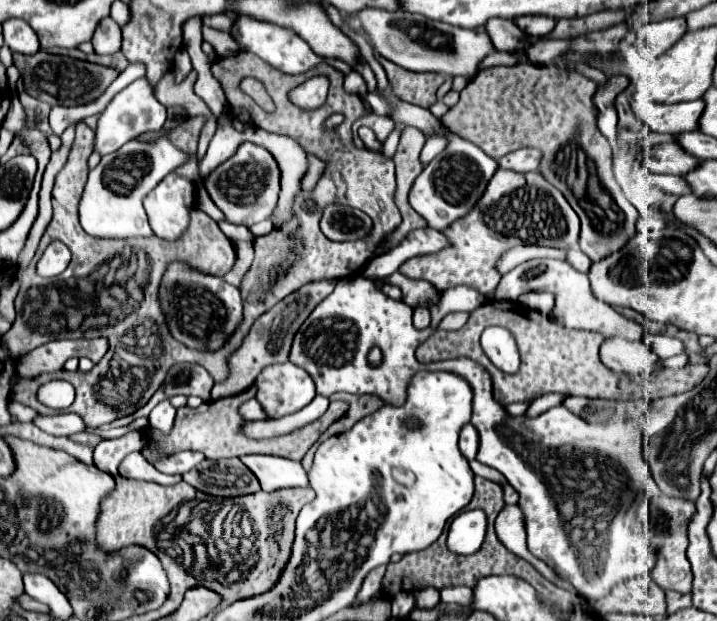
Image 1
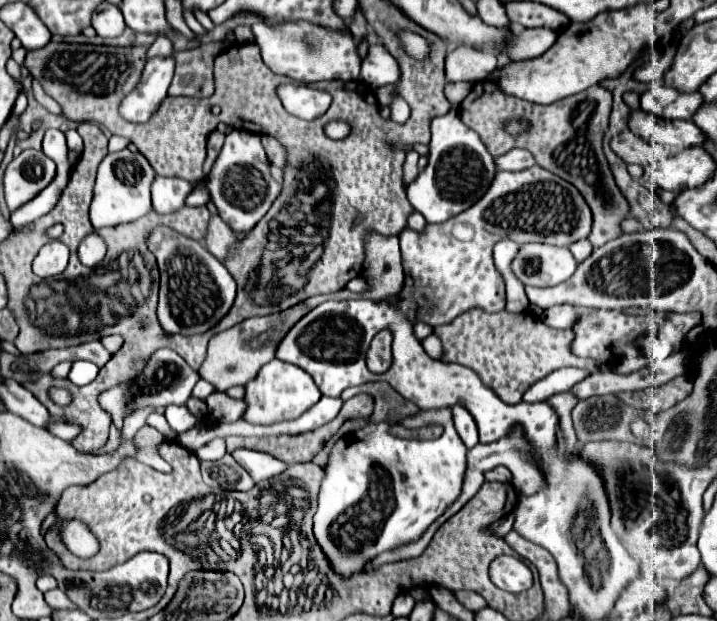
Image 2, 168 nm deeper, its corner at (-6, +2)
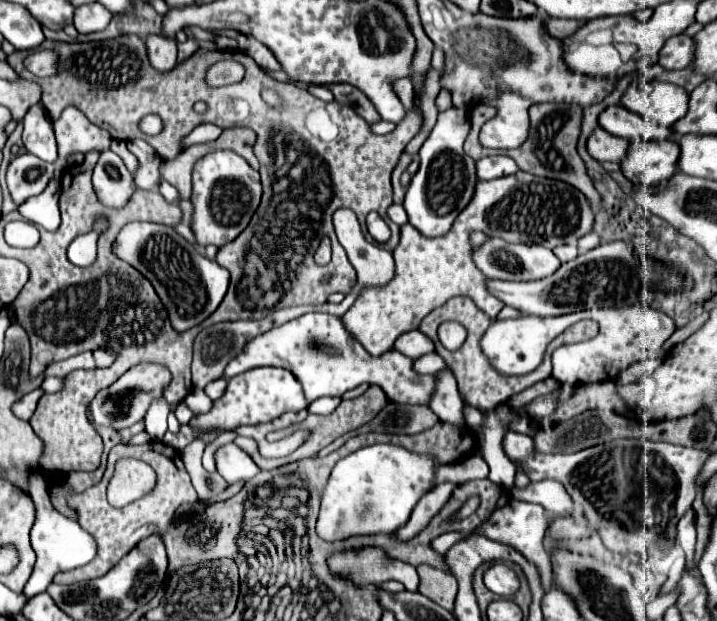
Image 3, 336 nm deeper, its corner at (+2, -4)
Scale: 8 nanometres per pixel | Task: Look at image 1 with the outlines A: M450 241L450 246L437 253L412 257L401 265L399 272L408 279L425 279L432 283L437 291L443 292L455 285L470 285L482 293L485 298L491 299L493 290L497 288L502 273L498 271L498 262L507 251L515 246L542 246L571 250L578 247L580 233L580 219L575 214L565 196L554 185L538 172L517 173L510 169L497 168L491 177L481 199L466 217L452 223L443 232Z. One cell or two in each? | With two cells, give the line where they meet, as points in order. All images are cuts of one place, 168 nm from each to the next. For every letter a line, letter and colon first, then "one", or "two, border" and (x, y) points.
A: one

